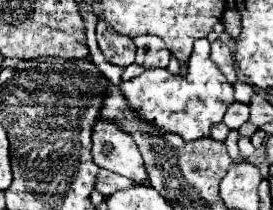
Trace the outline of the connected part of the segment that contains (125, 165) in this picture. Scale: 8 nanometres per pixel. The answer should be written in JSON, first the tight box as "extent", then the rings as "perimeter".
{"extent":[92,121,148,183],"perimeter":[[[100,121],[94,125],[92,155],[100,169],[124,175],[134,183],[148,183],[148,173],[134,139],[114,123]]]}

